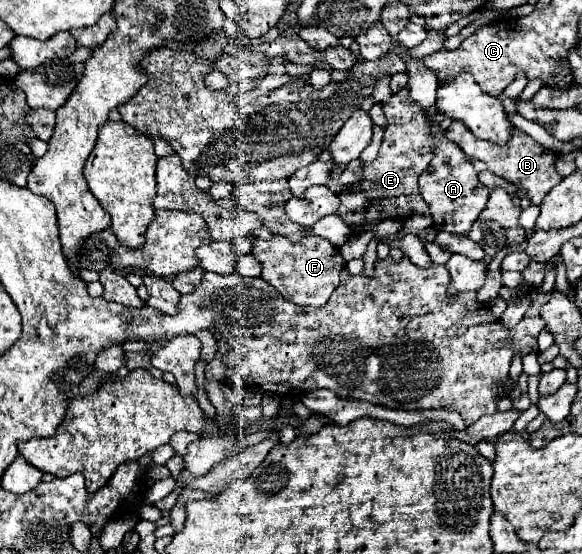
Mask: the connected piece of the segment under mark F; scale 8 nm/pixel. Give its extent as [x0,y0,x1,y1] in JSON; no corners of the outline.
[251,234,345,306]

